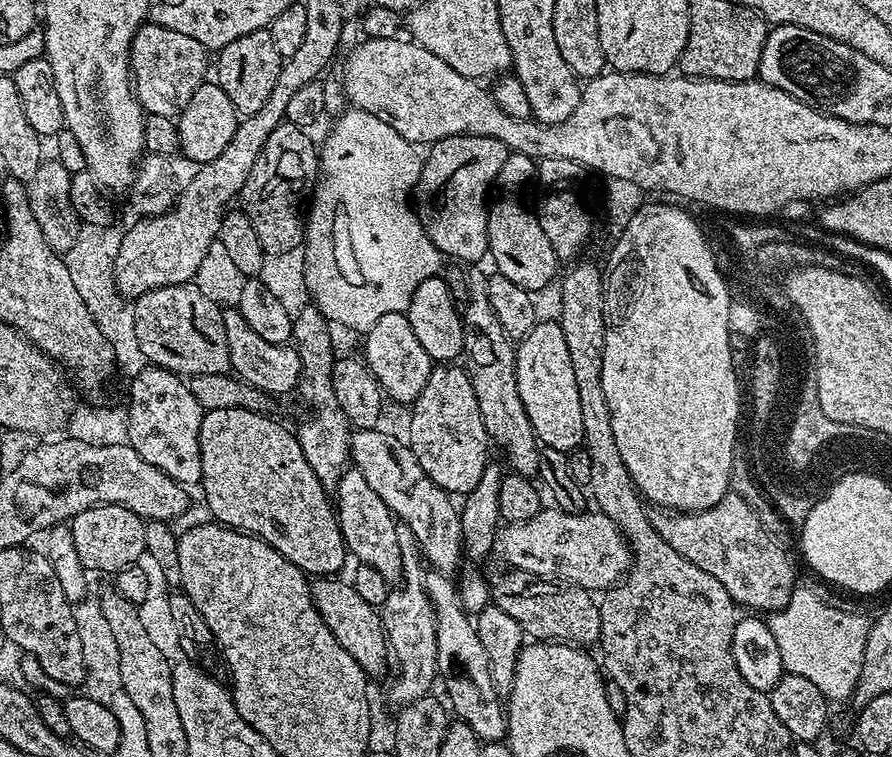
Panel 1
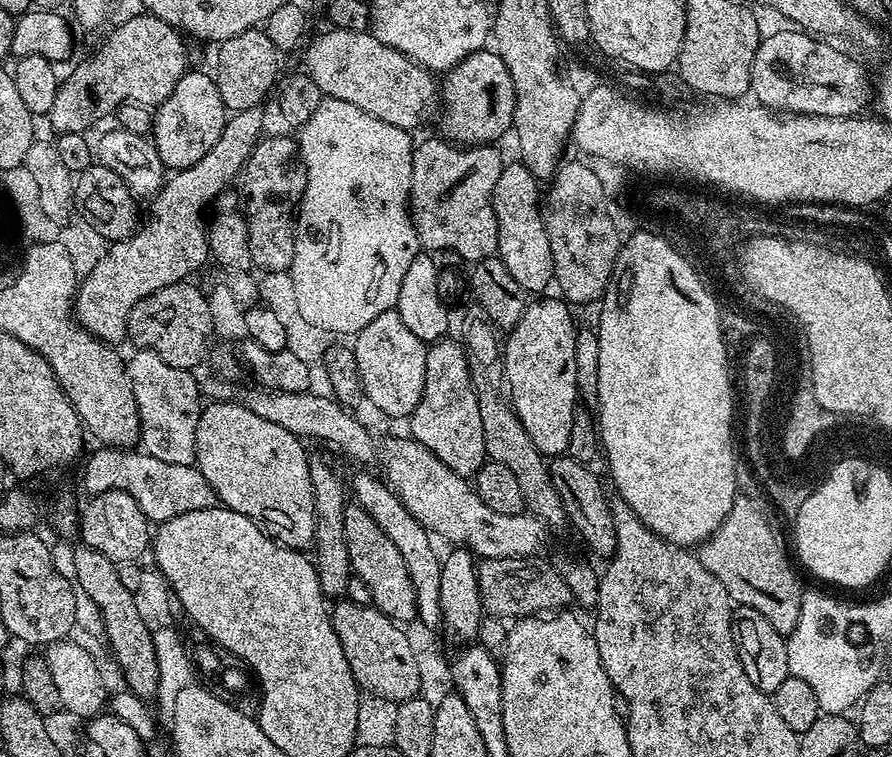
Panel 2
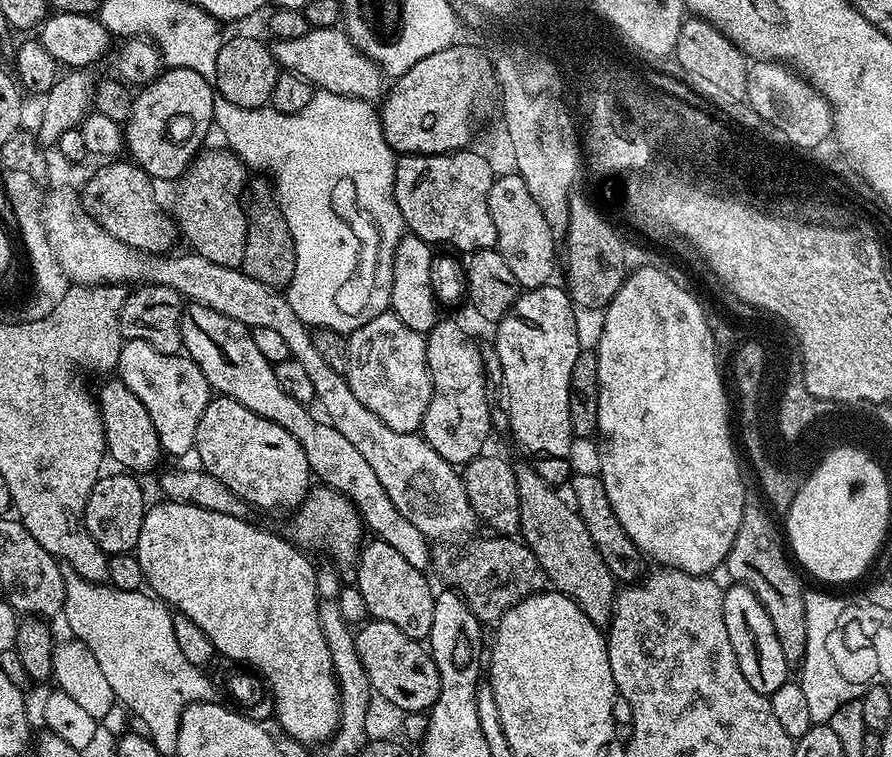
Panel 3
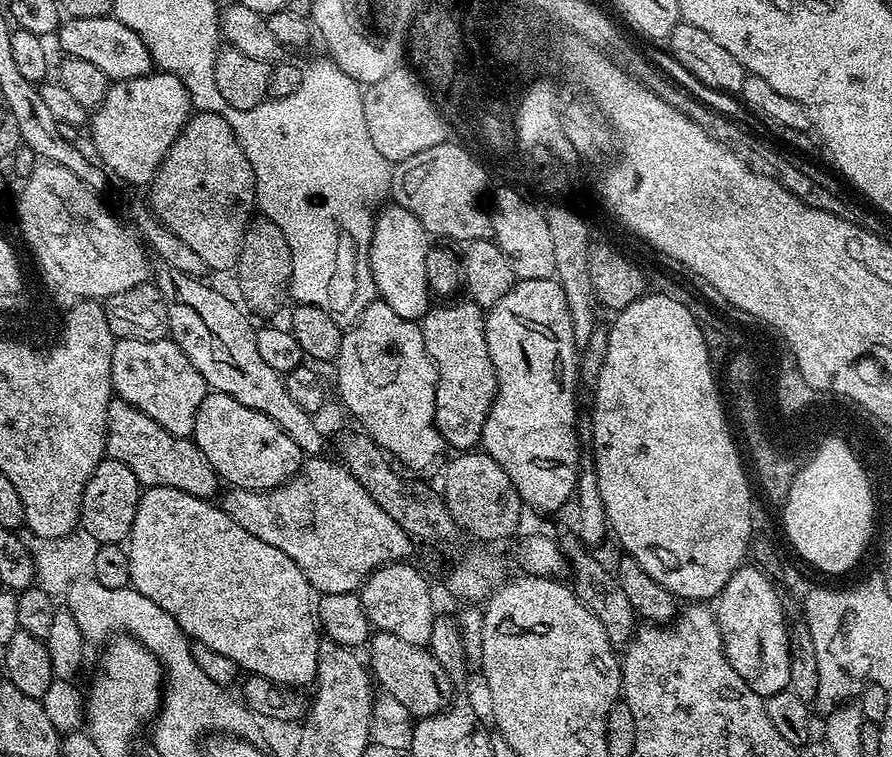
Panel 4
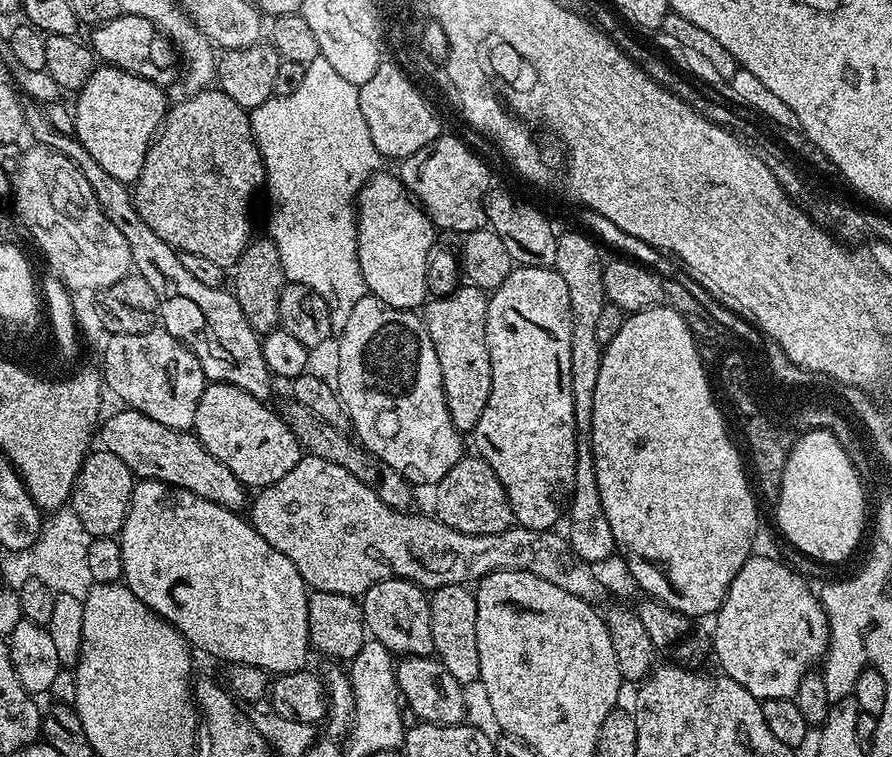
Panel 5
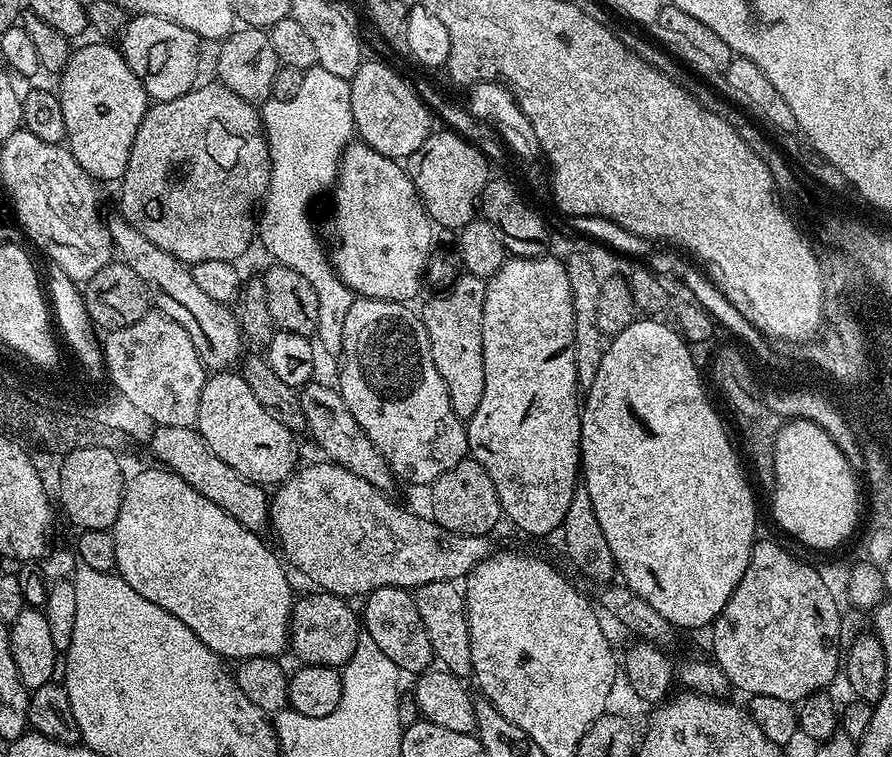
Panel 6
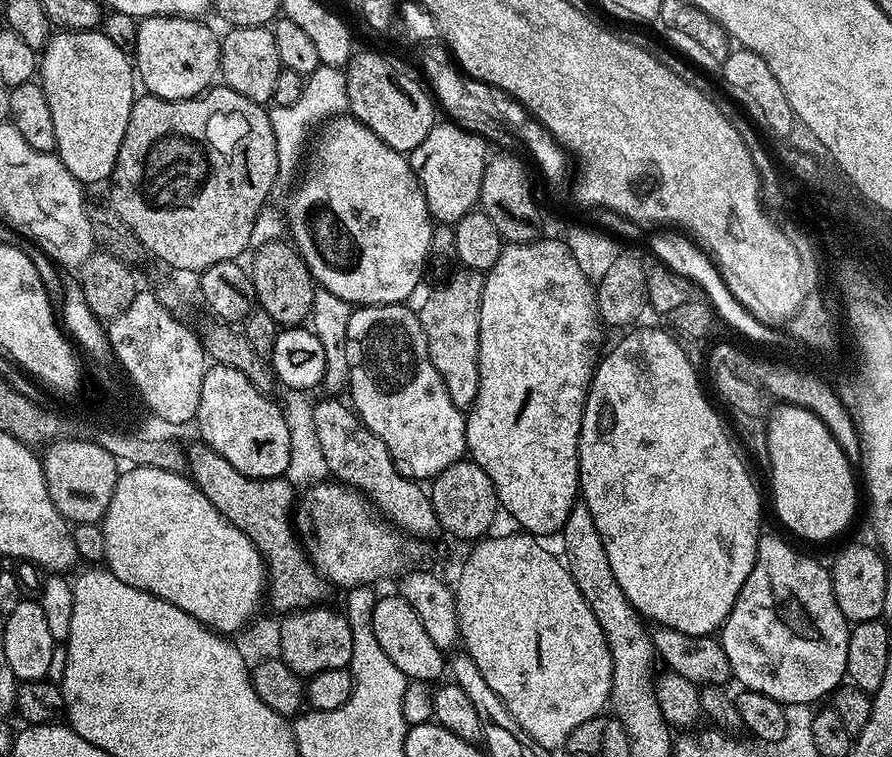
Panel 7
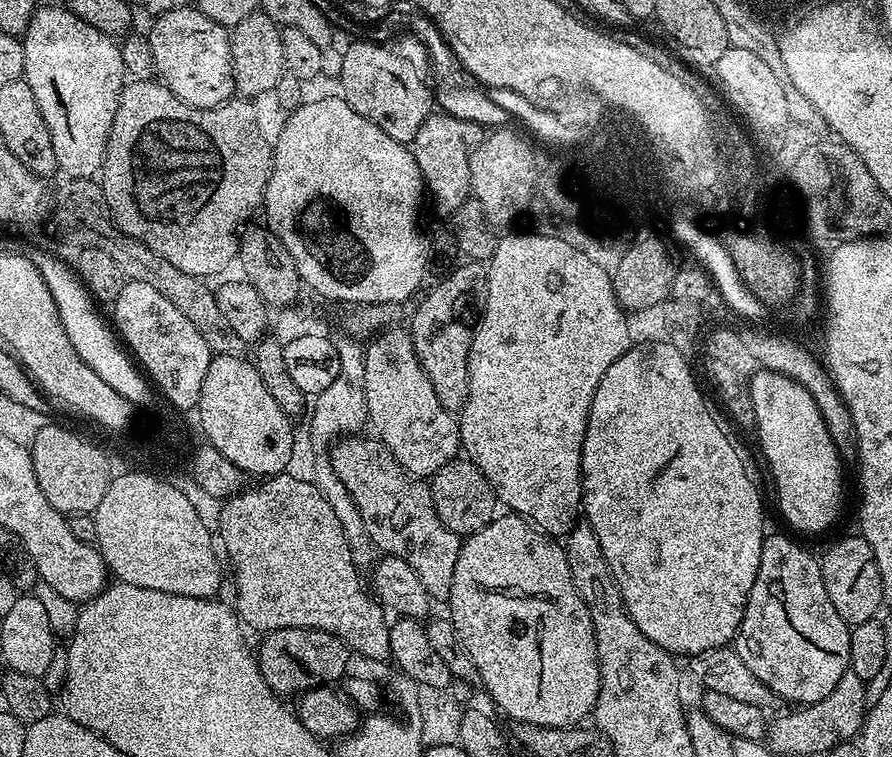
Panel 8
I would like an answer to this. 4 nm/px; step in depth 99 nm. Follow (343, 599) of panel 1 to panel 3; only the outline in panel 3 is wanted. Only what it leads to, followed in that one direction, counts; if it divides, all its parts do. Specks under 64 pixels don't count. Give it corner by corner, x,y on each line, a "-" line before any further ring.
369,619
355,631
356,653
370,678
373,693
390,702
401,713
423,712
431,709
438,698
440,675
431,653
421,642
403,634
390,622

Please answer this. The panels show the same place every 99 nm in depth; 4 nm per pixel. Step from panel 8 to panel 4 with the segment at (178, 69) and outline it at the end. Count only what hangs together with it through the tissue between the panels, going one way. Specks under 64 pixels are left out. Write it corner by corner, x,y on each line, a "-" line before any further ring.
115,15
99,16
98,18
68,18
61,23
58,33
60,48
65,57
85,59
94,62
102,74
106,74
109,81
137,80
139,76
147,76
153,71
152,55
144,39
130,26
126,26

